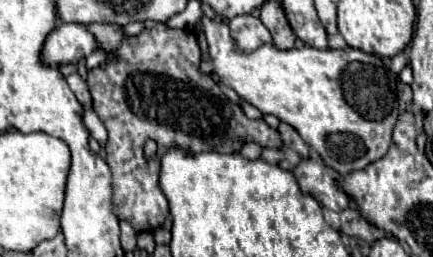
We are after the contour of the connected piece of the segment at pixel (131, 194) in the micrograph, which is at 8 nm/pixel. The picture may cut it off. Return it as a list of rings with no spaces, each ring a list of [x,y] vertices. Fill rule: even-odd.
[[[157,23],[153,29],[145,29],[135,37],[127,37],[127,41],[121,43],[117,49],[117,61],[107,63],[105,67],[97,67],[89,71],[89,91],[93,97],[93,109],[103,121],[105,129],[109,131],[109,141],[105,145],[107,151],[107,165],[113,173],[113,207],[115,215],[119,219],[125,219],[137,233],[141,231],[153,231],[163,225],[163,221],[169,217],[169,205],[167,199],[157,187],[159,171],[161,171],[161,157],[177,147],[191,153],[203,153],[203,151],[217,151],[217,153],[237,153],[247,141],[255,141],[261,147],[271,149],[283,149],[279,131],[269,127],[263,119],[247,119],[241,111],[241,107],[233,101],[229,101],[221,89],[213,83],[213,79],[205,73],[201,73],[201,49],[197,43],[197,37],[191,29],[169,29],[161,23]],[[147,139],[155,139],[159,149],[157,157],[153,161],[147,161],[143,157],[143,143]]]

